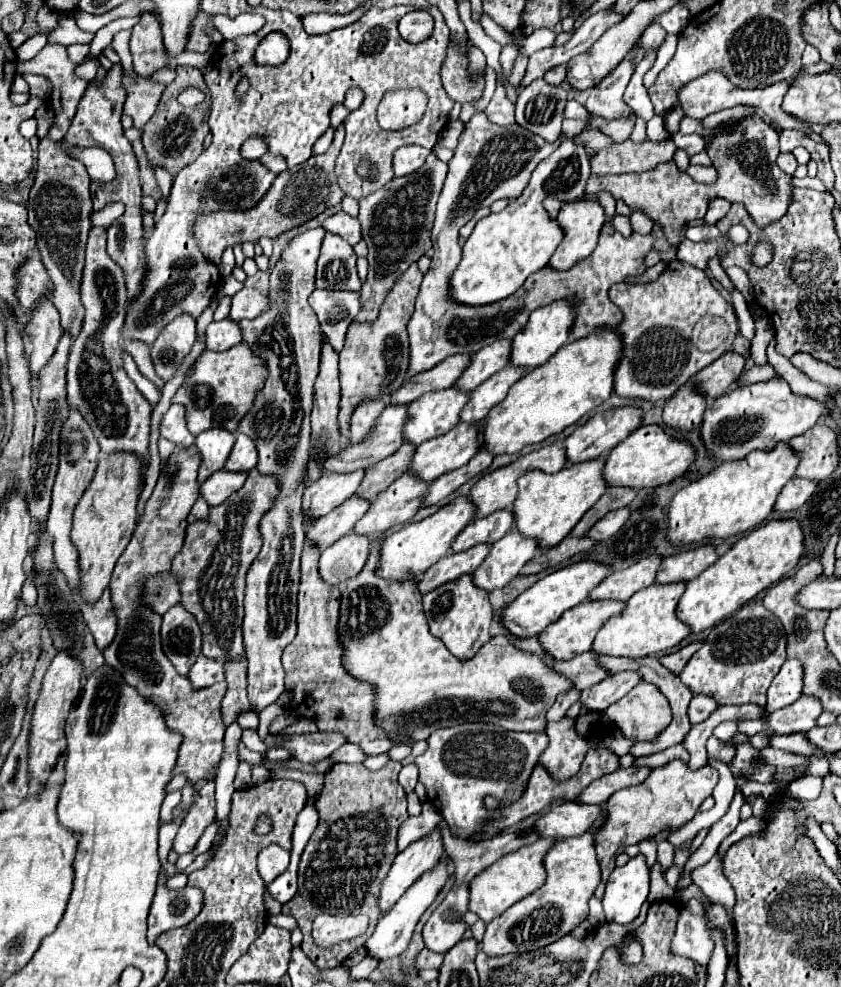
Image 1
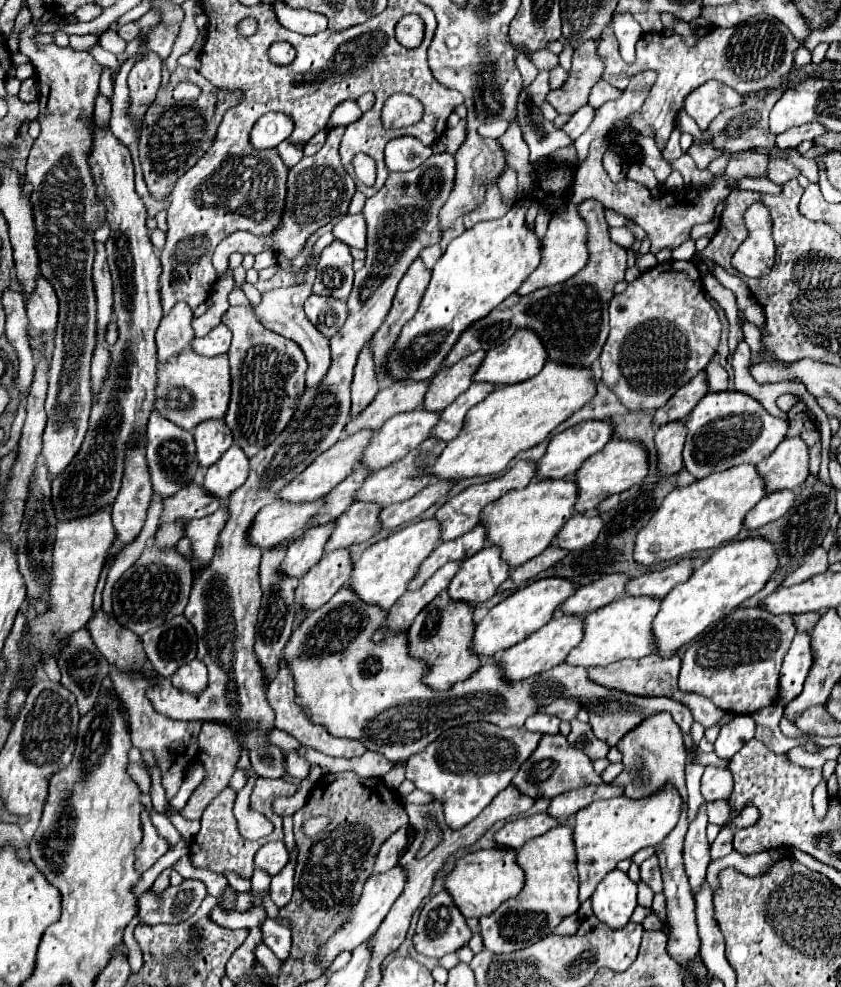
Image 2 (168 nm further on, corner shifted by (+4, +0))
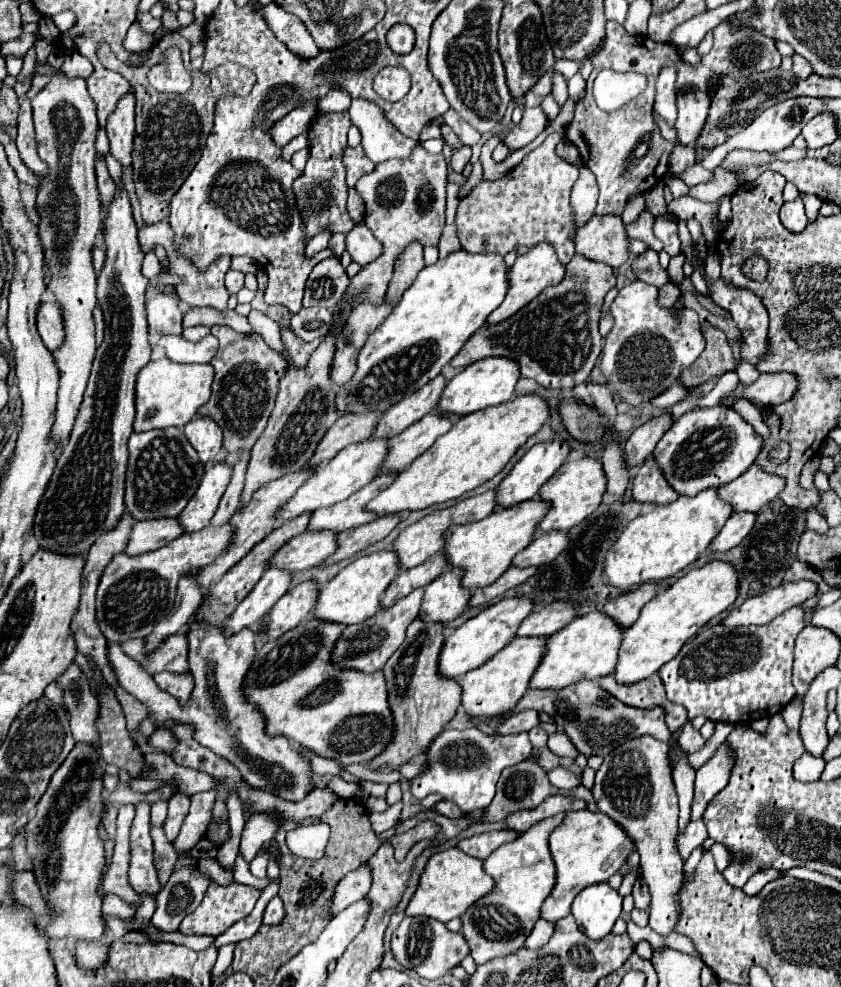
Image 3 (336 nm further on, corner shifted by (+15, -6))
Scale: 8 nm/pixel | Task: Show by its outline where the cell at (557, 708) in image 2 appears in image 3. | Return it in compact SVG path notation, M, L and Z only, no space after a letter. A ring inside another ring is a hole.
M526 709L526 711L520 711L520 713L500 721L496 733L502 733L502 735L506 735L506 733L508 735L510 733L522 733L522 731L530 731L536 725L540 725L540 713L534 711L534 709Z

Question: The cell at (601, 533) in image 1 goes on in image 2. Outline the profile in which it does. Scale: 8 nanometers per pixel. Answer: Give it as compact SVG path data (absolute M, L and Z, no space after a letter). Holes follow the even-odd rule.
M573 515L557 533L555 545L561 549L567 549L567 551L583 549L583 547L591 545L591 541L595 541L601 527L603 527L603 521L599 521L599 517Z

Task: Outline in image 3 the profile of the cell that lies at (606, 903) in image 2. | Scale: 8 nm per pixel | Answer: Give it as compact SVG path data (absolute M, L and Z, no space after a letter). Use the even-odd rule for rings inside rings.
M596 883L580 891L572 903L572 915L590 939L606 937L622 913L622 897L608 883Z

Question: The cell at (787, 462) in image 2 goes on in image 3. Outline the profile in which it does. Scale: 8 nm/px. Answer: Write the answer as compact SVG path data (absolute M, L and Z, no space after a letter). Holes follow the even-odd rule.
M752 465L744 475L720 487L720 497L728 501L734 511L758 511L770 503L784 489L784 477L764 471L760 465Z

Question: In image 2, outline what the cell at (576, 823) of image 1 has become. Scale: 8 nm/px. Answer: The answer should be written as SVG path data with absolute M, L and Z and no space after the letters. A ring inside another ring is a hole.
M545 813L513 819L513 821L507 821L499 831L495 831L493 841L505 849L519 849L519 845L523 845L525 841L547 833L551 827L555 827L559 823L561 821L547 817Z

